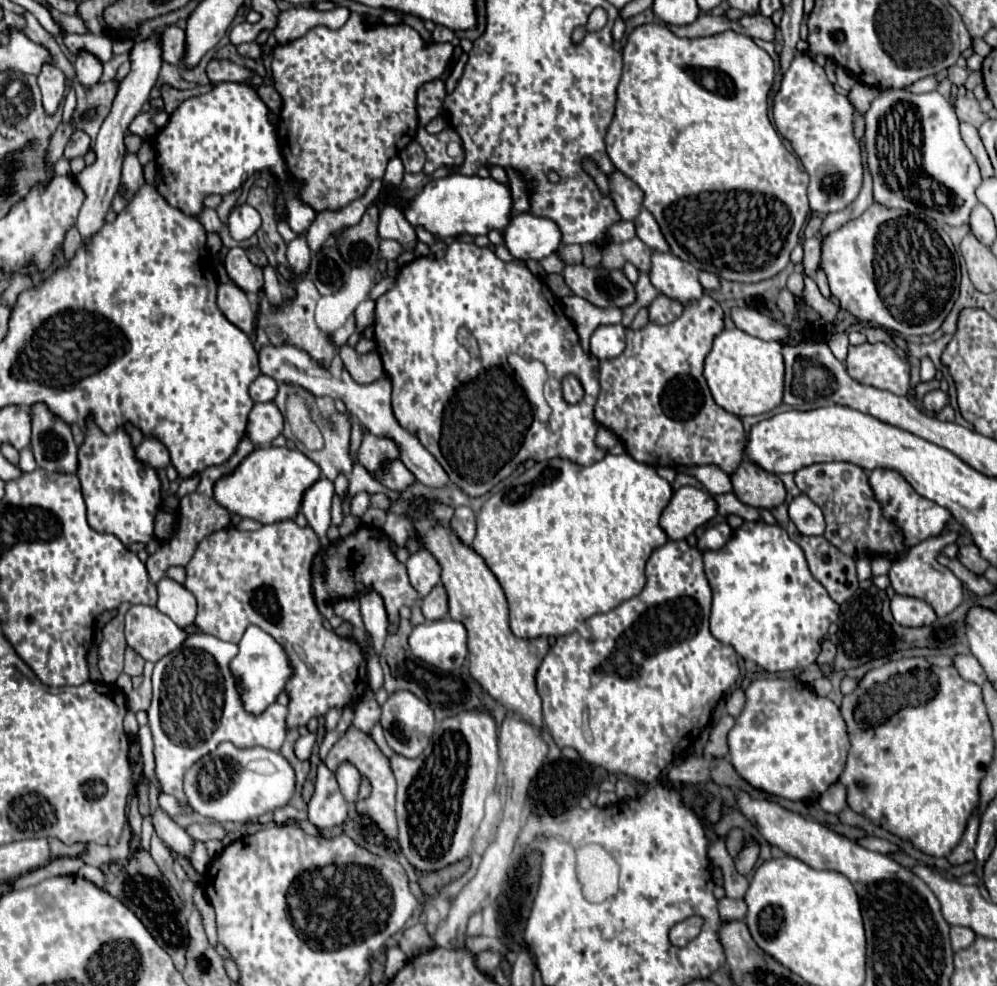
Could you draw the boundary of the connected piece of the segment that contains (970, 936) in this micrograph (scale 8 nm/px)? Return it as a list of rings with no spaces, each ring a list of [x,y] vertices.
[[[951,926],[951,946],[953,950],[965,950],[975,942],[975,932],[971,928],[963,928],[963,926]]]

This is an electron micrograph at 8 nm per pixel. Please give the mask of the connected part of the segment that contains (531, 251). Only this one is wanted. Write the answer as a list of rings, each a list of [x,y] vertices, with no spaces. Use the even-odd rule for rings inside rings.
[[[523,212],[511,218],[511,226],[503,232],[503,240],[515,258],[543,260],[559,250],[561,230],[549,218]]]

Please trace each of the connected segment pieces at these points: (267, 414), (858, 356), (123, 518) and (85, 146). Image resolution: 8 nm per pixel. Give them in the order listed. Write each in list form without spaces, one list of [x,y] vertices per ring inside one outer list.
[[[273,402],[255,404],[249,422],[247,422],[247,436],[255,446],[269,446],[273,438],[277,438],[283,432],[283,416],[279,408]]]
[[[887,344],[849,346],[847,372],[851,378],[905,396],[909,392],[909,364]]]
[[[89,422],[85,442],[79,448],[79,480],[87,504],[87,522],[93,530],[115,534],[125,546],[133,542],[147,544],[153,538],[153,522],[161,506],[161,482],[153,468],[143,466],[135,458],[135,450],[129,442],[129,436],[123,430],[117,430],[113,434],[103,434],[93,422]]]
[[[79,132],[79,134],[73,134],[71,136],[71,140],[69,140],[67,148],[65,148],[65,156],[69,160],[83,158],[87,154],[87,150],[89,150],[89,136],[83,134],[83,132]]]

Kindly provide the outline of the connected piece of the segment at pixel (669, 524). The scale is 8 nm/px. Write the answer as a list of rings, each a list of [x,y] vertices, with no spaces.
[[[683,486],[673,492],[673,498],[663,510],[659,524],[671,540],[685,540],[715,516],[717,502],[707,490]]]

